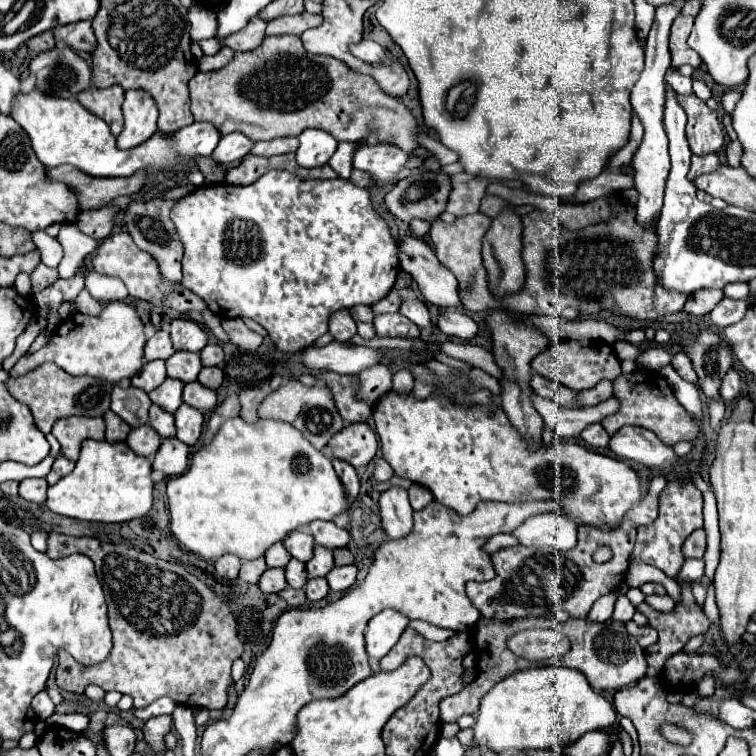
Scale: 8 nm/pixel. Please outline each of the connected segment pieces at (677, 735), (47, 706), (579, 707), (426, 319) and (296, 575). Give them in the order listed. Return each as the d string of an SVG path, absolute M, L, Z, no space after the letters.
M665 725L663 729L663 735L667 735L671 741L675 741L675 743L681 743L681 745L689 745L691 743L691 735L685 731L685 729L681 729L681 727L675 727L675 725Z
M41 691L33 697L33 711L37 713L39 719L49 719L55 713L55 705L51 701L51 697L47 695L47 691Z
M563 665L521 669L497 683L479 705L475 741L501 753L505 749L551 749L577 741L583 733L601 731L615 721L613 705L591 689L583 673Z
M401 289L399 295L403 297L403 305L401 305L401 311L405 317L409 317L415 325L419 325L421 329L423 327L431 327L431 317L429 317L429 311L425 307L425 303L421 303L413 289Z
M291 559L289 563L287 563L287 567L285 567L285 573L287 573L287 583L289 583L289 587L293 587L293 589L301 589L301 587L305 587L305 583L307 583L307 569L305 569L305 563L301 563L301 561L297 561L297 559Z

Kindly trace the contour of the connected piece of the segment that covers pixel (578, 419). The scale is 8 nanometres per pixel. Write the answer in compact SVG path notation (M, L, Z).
M533 393L531 397L533 397L531 403L535 405L535 409L541 413L543 421L555 431L559 439L577 439L587 425L599 423L603 417L609 417L611 413L617 411L617 405L619 405L619 401L611 397L595 407L569 409L569 407L561 407L551 399L539 397L537 393Z

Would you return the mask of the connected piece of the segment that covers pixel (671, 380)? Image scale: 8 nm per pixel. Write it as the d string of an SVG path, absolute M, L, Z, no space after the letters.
M671 365L659 369L659 373L663 373L663 377L667 377L667 383L671 385L675 399L685 407L687 413L693 413L699 421L699 433L703 433L703 413L701 413L701 395L699 389L687 381L683 381L675 369Z

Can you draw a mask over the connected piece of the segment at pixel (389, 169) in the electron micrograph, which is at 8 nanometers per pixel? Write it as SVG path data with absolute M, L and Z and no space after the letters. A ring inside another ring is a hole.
M361 143L355 147L353 165L355 165L355 169L371 171L375 175L377 183L385 185L389 181L397 181L395 173L405 167L407 157L409 155L397 147L387 147L381 143L377 143L377 145Z

